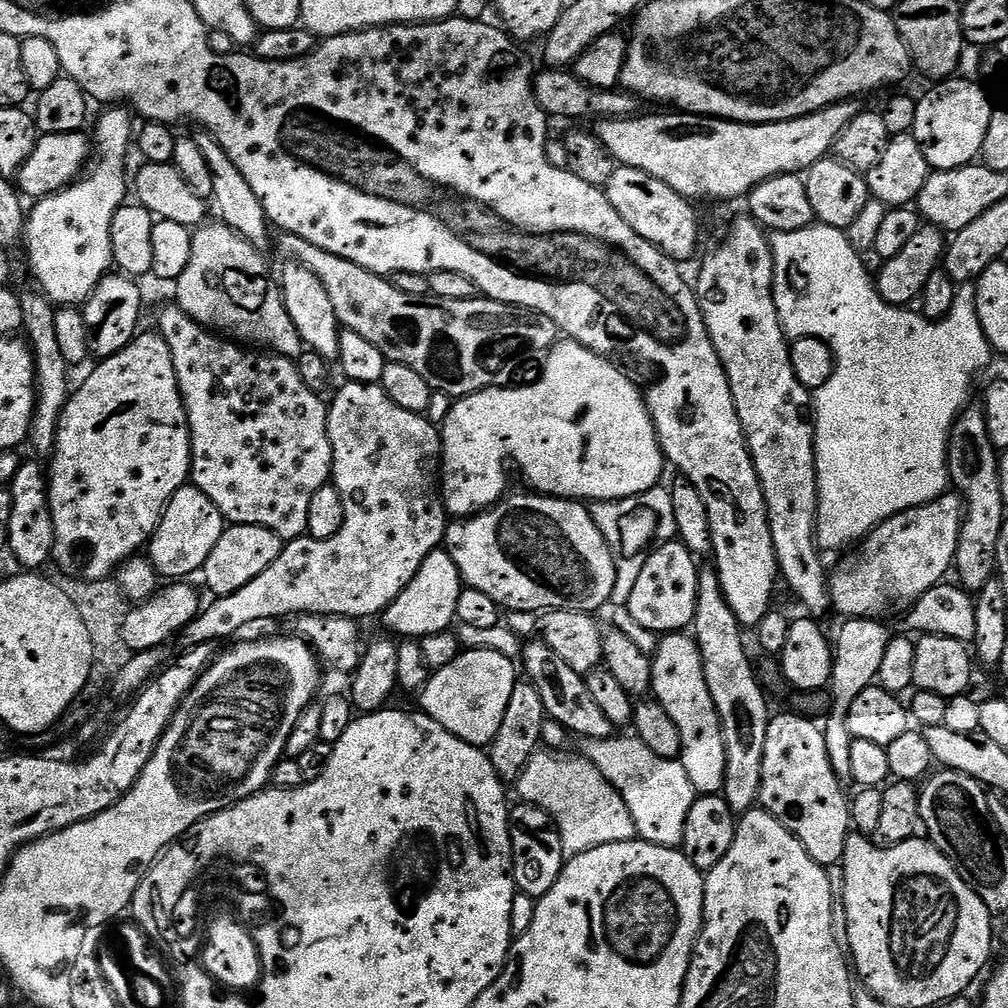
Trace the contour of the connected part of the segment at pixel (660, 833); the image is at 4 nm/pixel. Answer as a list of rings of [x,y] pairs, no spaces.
[[[618,736],[586,738],[581,744],[581,755],[599,770],[626,802],[637,835],[654,845],[679,847],[683,840],[686,817],[698,797],[680,761],[659,757],[635,736],[622,739]]]

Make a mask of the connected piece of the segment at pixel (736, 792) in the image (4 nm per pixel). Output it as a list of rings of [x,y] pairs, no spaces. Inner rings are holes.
[[[701,567],[698,573],[698,602],[691,631],[700,651],[698,658],[704,667],[710,698],[714,698],[722,742],[726,746],[726,774],[722,795],[733,813],[743,814],[757,807],[760,798],[762,758],[766,750],[766,730],[770,719],[768,700],[756,681],[756,672],[752,669],[751,662],[748,661],[744,636],[740,633],[743,632],[742,625],[722,594],[715,567]]]

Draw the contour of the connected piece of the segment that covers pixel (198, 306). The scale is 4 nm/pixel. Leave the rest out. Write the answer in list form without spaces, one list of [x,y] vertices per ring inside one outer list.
[[[208,222],[197,227],[192,234],[190,262],[174,282],[175,303],[187,316],[194,318],[194,322],[233,342],[255,346],[257,349],[284,356],[288,360],[299,361],[300,355],[305,355],[306,352],[304,343],[294,322],[290,322],[290,314],[286,314],[279,283],[273,277],[272,280],[268,277],[268,264],[260,256],[263,256],[261,249],[255,248],[253,244],[246,242],[246,238],[242,238],[222,223]]]

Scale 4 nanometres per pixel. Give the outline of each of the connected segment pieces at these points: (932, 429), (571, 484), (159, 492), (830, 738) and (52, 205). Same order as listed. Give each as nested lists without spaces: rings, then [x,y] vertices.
[[[813,222],[809,228],[802,230],[777,232],[770,240],[774,262],[772,293],[780,325],[784,328],[784,335],[789,338],[809,336],[826,342],[828,349],[832,351],[834,368],[838,373],[833,374],[821,388],[815,389],[814,399],[810,404],[811,411],[814,413],[816,442],[816,543],[821,549],[840,548],[843,544],[855,545],[894,514],[929,504],[931,500],[936,500],[949,491],[948,436],[952,433],[952,427],[955,426],[958,417],[965,411],[964,403],[972,392],[972,379],[983,370],[984,364],[994,360],[992,348],[982,334],[982,322],[978,322],[976,290],[972,284],[961,284],[957,287],[954,306],[948,316],[943,316],[941,320],[925,320],[919,311],[911,312],[913,310],[911,307],[888,304],[880,297],[873,277],[862,268],[862,263],[859,262],[857,249],[852,248],[851,242],[844,236],[847,235],[841,229]]]
[[[561,339],[542,361],[544,373],[533,384],[524,384],[521,388],[508,388],[509,386],[497,386],[487,388],[481,392],[475,392],[469,396],[461,396],[453,403],[448,417],[442,425],[442,499],[445,513],[452,518],[471,518],[489,508],[493,504],[500,503],[504,499],[508,488],[508,472],[504,467],[508,459],[520,467],[524,480],[529,484],[529,489],[545,496],[558,496],[580,502],[599,502],[601,500],[621,500],[642,494],[646,490],[657,487],[661,483],[660,475],[666,469],[664,452],[660,449],[660,443],[656,437],[656,427],[652,422],[652,416],[648,413],[648,406],[642,392],[632,385],[632,380],[620,368],[611,364],[607,355],[591,352],[586,346],[582,346],[576,340]]]
[[[141,331],[136,339],[130,341],[122,351],[99,361],[95,366],[97,368],[81,382],[80,389],[77,392],[75,389],[68,397],[58,422],[56,449],[50,457],[52,465],[49,463],[46,468],[48,505],[52,511],[52,525],[54,526],[52,560],[60,567],[59,571],[63,575],[72,576],[75,580],[107,580],[125,560],[137,555],[151,541],[170,498],[179,488],[189,483],[192,470],[192,439],[188,433],[188,415],[184,409],[184,399],[180,396],[178,378],[174,374],[174,358],[170,358],[170,346],[166,346],[159,331]]]
[[[851,617],[844,622],[838,636],[833,641],[832,670],[829,680],[828,693],[831,698],[832,708],[822,726],[826,752],[830,757],[830,764],[841,783],[849,783],[850,774],[850,746],[853,738],[846,727],[846,717],[850,705],[862,690],[871,687],[876,680],[877,672],[881,669],[883,655],[889,644],[892,634],[874,618]]]
[[[112,106],[104,110],[96,124],[96,140],[94,136],[94,152],[100,157],[91,161],[83,178],[61,192],[53,192],[35,201],[27,213],[22,248],[28,251],[28,264],[36,279],[35,287],[53,305],[84,305],[92,297],[101,278],[109,275],[113,267],[110,222],[116,211],[126,203],[127,196],[124,195],[130,192],[129,181],[128,184],[124,181],[124,163],[128,160],[128,148],[130,152],[134,144],[132,120],[133,113],[127,107]]]

